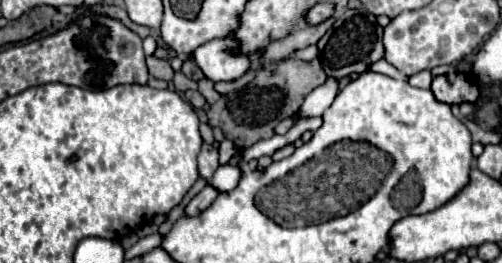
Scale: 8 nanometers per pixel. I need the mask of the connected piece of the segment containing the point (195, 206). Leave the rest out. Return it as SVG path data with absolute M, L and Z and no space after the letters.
M208 184L200 194L196 194L196 196L190 200L190 204L186 206L186 214L188 214L188 216L200 214L202 210L206 210L206 208L216 200L216 196L218 196L218 190Z

